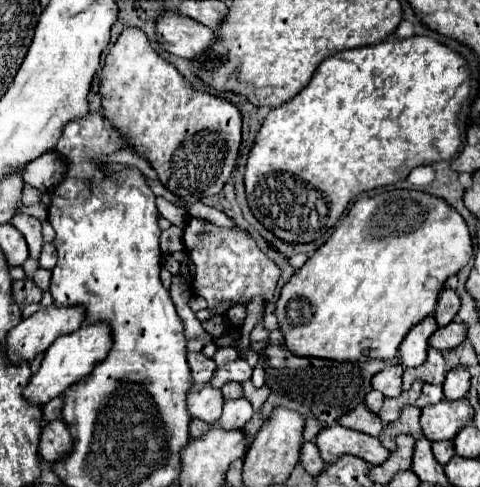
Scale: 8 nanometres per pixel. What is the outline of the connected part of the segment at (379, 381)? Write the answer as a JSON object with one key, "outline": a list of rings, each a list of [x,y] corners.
{"outline":[[[392,366],[392,368],[378,372],[372,378],[372,388],[382,392],[384,396],[398,398],[402,394],[402,372],[404,372],[402,366]]]}

